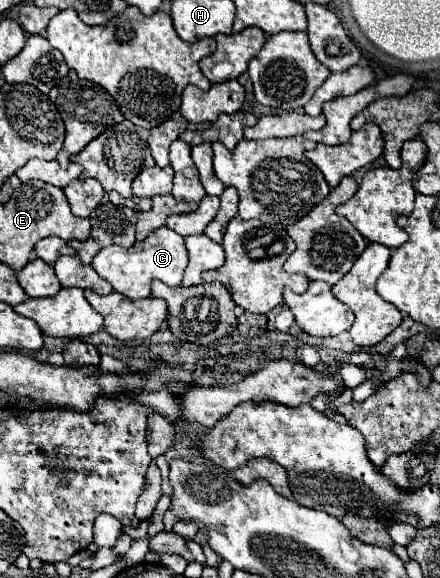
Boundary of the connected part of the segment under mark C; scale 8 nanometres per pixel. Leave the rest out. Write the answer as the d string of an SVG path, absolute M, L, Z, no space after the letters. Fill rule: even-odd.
M168 227L156 229L148 239L134 243L130 249L122 247L104 247L92 261L92 267L100 277L112 283L114 291L126 295L128 299L144 299L150 295L152 279L160 279L170 287L178 287L182 283L182 275L188 267L188 251L184 247L184 237L174 233Z

